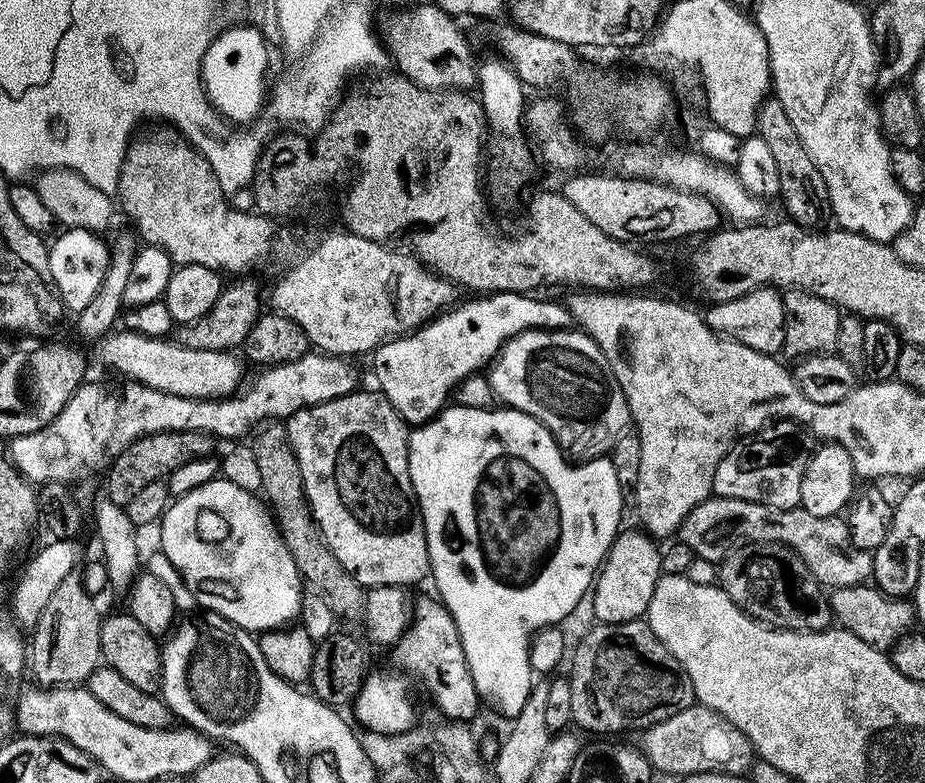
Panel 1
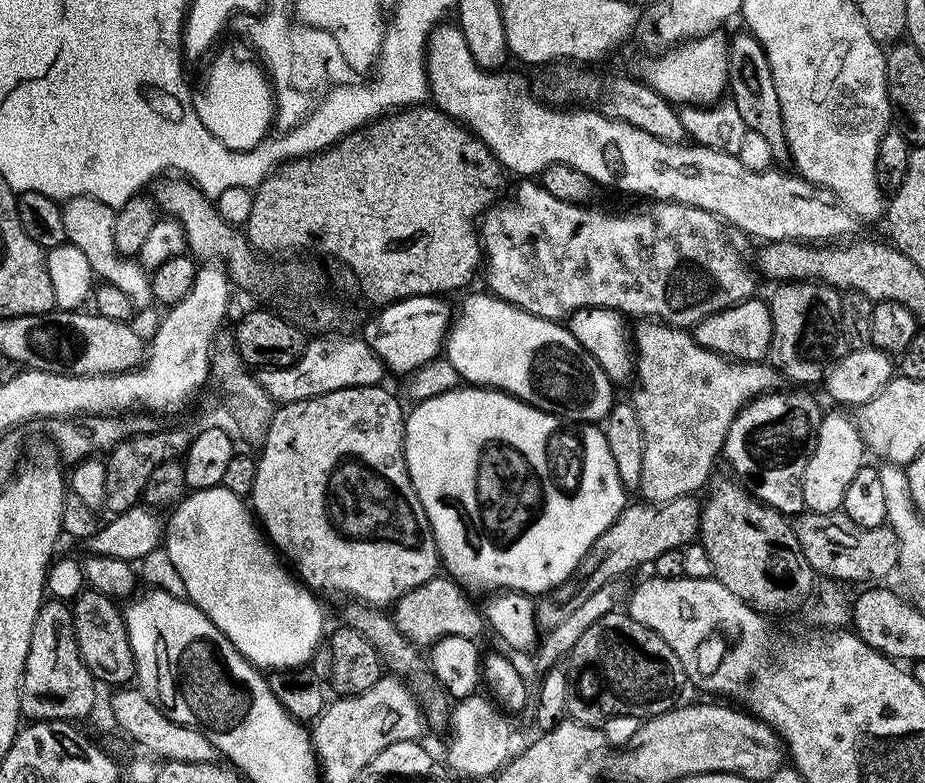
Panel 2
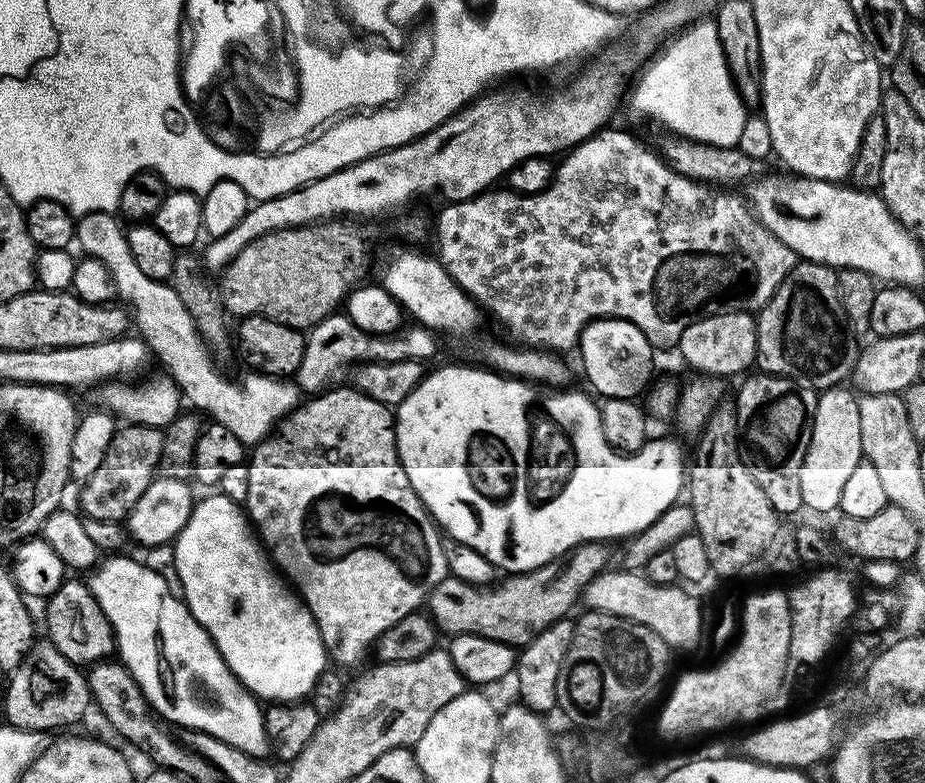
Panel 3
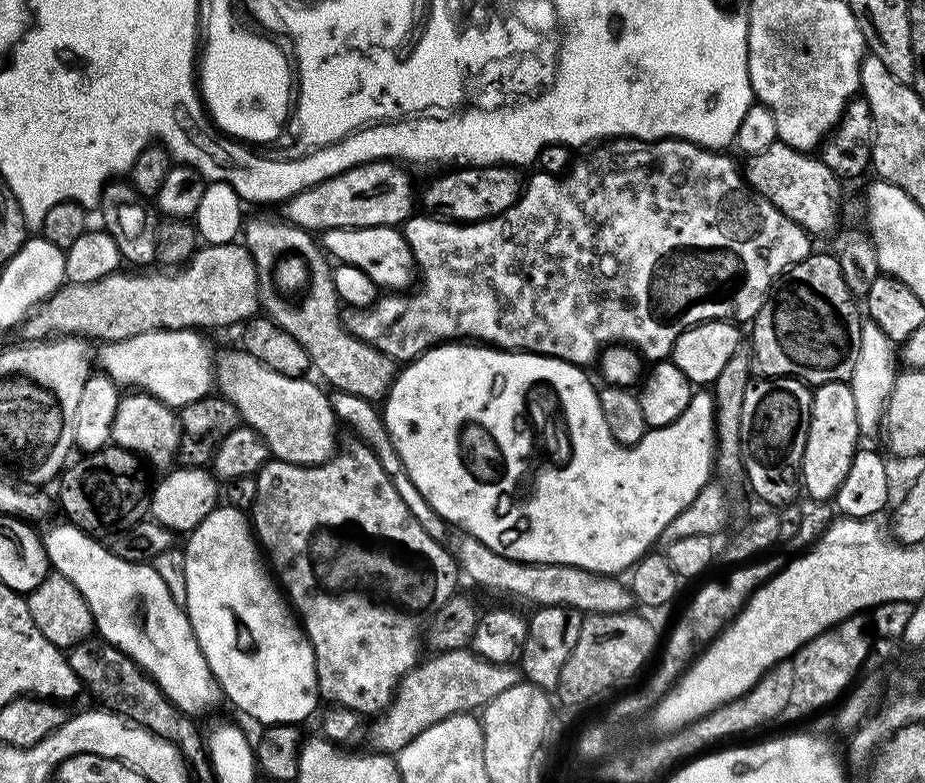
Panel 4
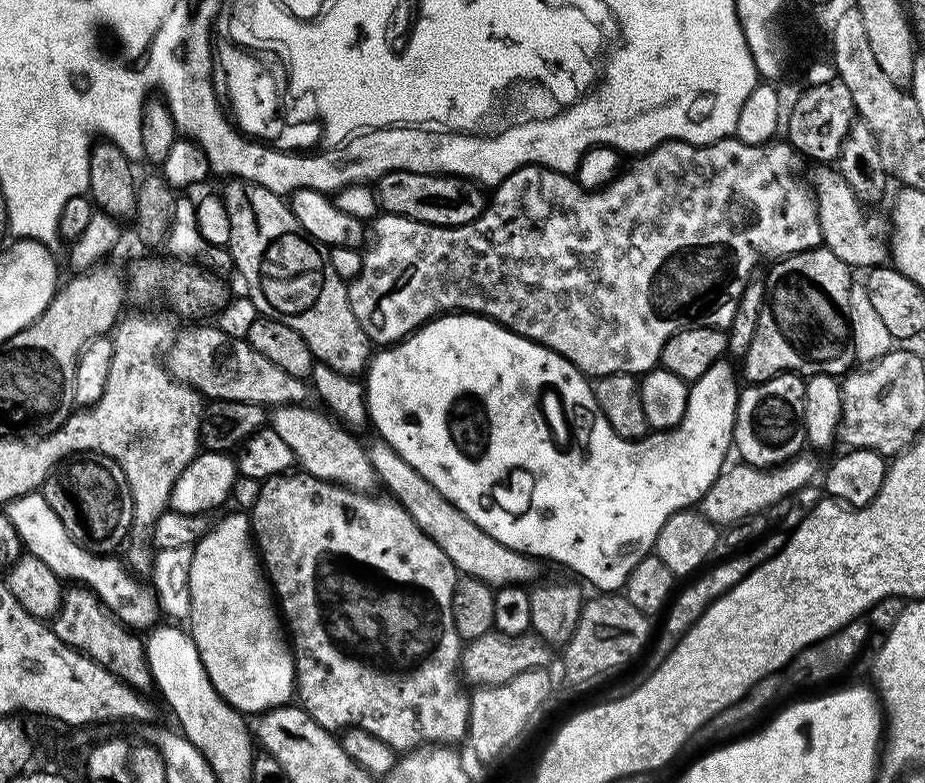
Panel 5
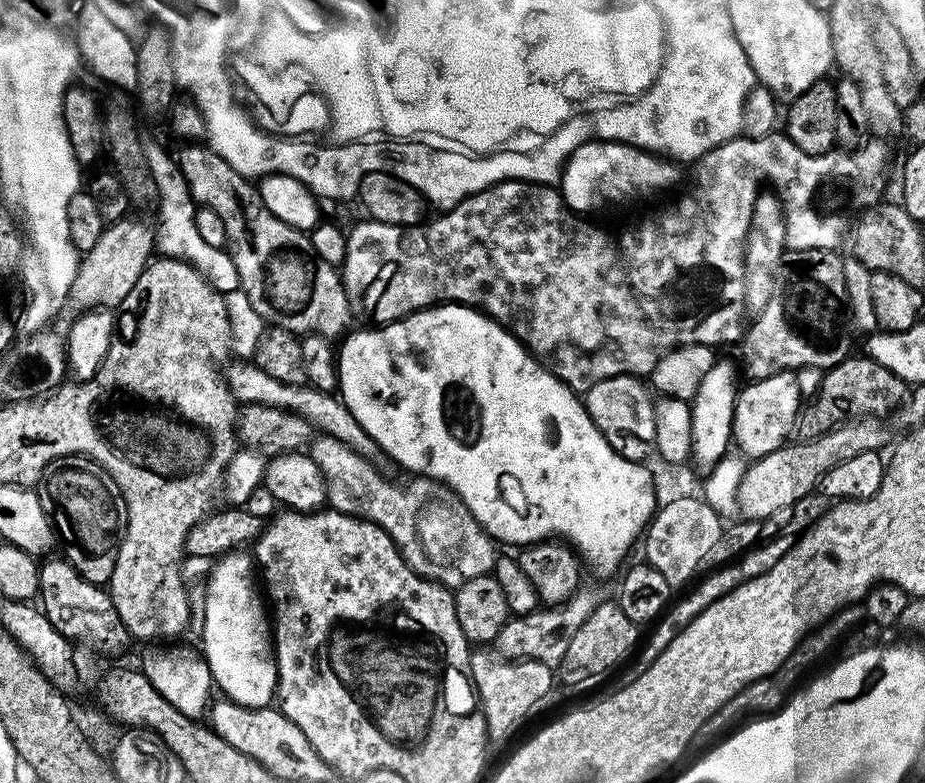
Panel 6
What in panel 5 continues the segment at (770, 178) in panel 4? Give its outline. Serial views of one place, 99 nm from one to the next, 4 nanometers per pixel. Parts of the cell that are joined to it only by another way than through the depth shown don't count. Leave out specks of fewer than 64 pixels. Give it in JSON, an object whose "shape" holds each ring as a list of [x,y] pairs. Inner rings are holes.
{"shape":[[[824,166],[814,176],[814,195],[823,247],[854,269],[883,267],[890,258],[891,223],[878,214],[864,215],[863,205],[837,169]]]}

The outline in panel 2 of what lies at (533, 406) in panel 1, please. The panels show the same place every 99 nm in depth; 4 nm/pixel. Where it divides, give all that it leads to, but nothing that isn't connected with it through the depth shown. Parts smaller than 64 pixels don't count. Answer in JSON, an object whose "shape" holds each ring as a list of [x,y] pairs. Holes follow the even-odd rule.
{"shape":[[[487,291],[471,292],[461,302],[460,312],[458,308],[455,313],[443,346],[446,359],[452,363],[454,370],[458,370],[461,381],[517,396],[522,402],[573,425],[596,426],[606,419],[614,403],[612,379],[606,374],[604,367],[584,349],[571,328],[555,320],[538,318],[526,310],[499,300]]]}

